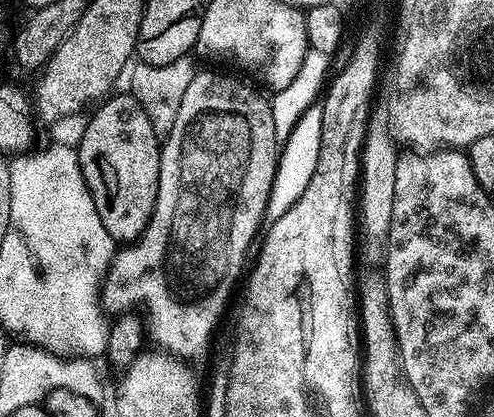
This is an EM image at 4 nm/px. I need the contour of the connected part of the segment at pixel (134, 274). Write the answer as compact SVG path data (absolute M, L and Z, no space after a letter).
M207 69L204 71L196 72L195 76L192 79L192 82L189 83L189 87L185 90L185 95L181 97L181 105L180 110L177 111L177 119L176 122L173 123L172 131L165 137L165 140L161 145L161 152L159 154L159 190L157 191L157 203L155 204L155 210L153 211L153 215L151 216L151 221L145 227L145 231L142 235L139 236L139 240L132 241L130 243L124 244L122 248L116 252L115 257L111 260L110 267L107 268L107 276L103 278L103 288L101 290L101 300L103 303L104 310L112 311L111 309L115 309L114 311L126 311L132 310L134 307L139 307L139 304L143 304L147 307L147 311L145 310L145 324L146 324L146 332L149 334L150 340L151 337L156 341L156 346L162 347L166 352L180 358L180 359L188 359L187 357L199 357L203 352L207 349L207 344L211 341L211 332L215 329L215 324L219 321L219 316L223 313L223 308L227 305L227 300L231 297L231 288L235 285L235 280L239 277L239 272L243 269L243 256L247 253L247 248L251 245L251 240L256 237L260 232L261 226L264 224L263 212L266 209L266 201L269 199L270 188L273 187L273 179L274 173L277 171L278 167L278 159L280 148L276 144L277 135L274 134L274 123L273 123L274 111L272 109L272 102L270 100L262 97L261 94L258 93L257 90L254 89L251 85L246 85L243 81L238 81L235 77L230 77L227 73L214 73L213 70Z

